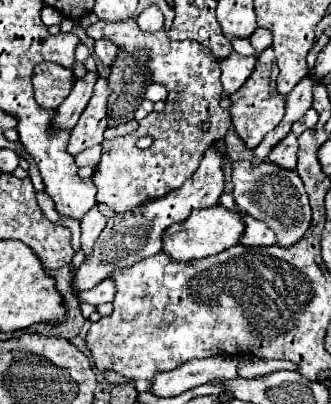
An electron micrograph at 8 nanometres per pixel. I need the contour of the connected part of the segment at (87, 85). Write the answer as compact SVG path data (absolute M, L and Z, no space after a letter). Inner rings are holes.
M86 71L86 75L82 79L76 79L72 93L56 109L56 127L72 129L76 125L88 99L92 97L92 89L94 89L94 83L98 77L100 77L98 71Z

